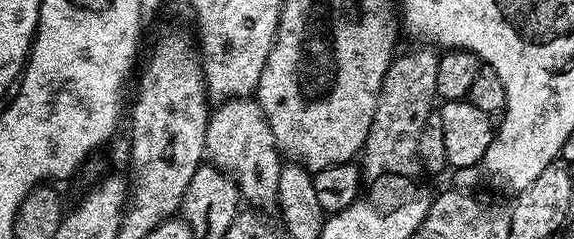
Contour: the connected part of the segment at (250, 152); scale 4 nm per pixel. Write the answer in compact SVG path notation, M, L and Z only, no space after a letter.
M253 98L222 101L211 110L206 126L205 158L238 186L239 196L250 202L247 204L262 209L265 203L277 200L284 159L274 144L262 107Z

